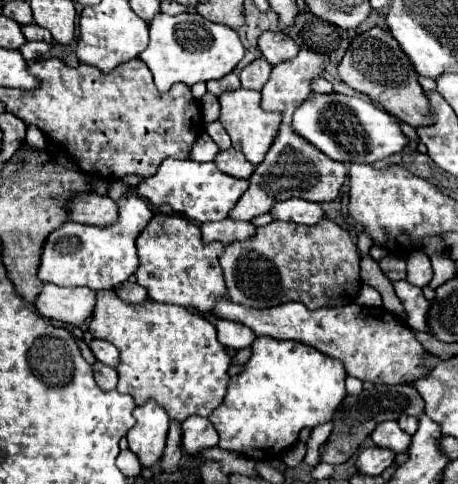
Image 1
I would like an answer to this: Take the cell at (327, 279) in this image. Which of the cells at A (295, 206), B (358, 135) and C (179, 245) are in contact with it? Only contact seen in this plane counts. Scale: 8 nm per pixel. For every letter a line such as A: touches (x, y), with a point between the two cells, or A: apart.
A: touches (299, 223)
B: apart
C: touches (222, 271)

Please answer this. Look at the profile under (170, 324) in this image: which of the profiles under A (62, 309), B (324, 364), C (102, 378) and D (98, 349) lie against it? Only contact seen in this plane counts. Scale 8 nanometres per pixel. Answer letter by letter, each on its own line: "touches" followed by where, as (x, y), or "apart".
A: touches (94, 304)
B: touches (222, 399)
C: touches (117, 377)
D: touches (114, 346)

